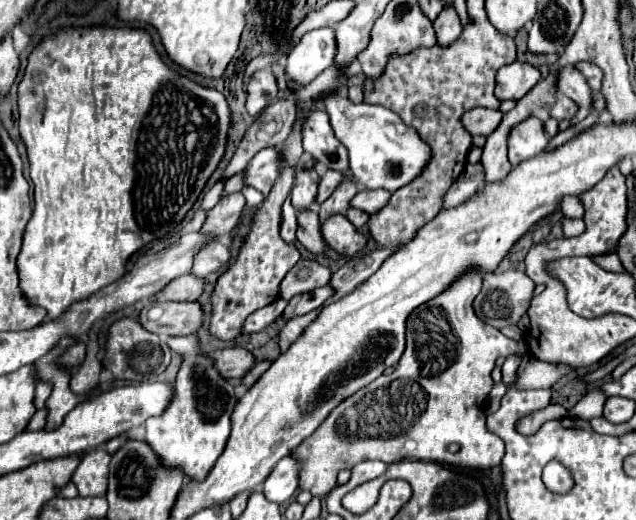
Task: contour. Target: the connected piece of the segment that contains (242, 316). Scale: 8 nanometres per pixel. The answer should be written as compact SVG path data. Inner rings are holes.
M296 121L292 135L282 145L282 153L286 159L286 163L282 167L282 175L274 183L270 195L260 205L260 209L254 217L252 233L246 237L246 243L242 245L238 259L234 261L234 265L226 273L222 273L222 277L218 279L218 283L214 287L214 293L212 293L214 313L210 319L210 333L222 341L232 341L238 335L242 335L242 327L244 327L246 317L250 313L254 313L256 309L266 307L280 297L282 277L300 261L300 251L280 237L280 207L282 207L282 203L288 195L288 189L292 185L294 167L302 161L302 155L304 155L302 137L298 131L300 131L300 123Z

